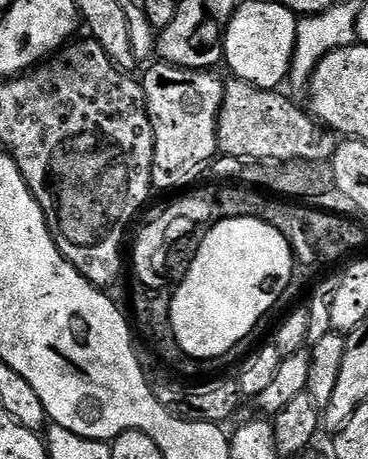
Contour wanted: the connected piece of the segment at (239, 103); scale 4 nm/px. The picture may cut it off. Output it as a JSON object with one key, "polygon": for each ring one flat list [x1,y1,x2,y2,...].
{"polygon":[[230,79,225,82,226,99,222,107,222,116,218,118,218,152,223,157,238,157,241,161,259,163,281,163,284,161,320,161,329,162,338,150,339,134,333,129,323,128,305,108,289,101,282,91,261,89,247,81]]}

